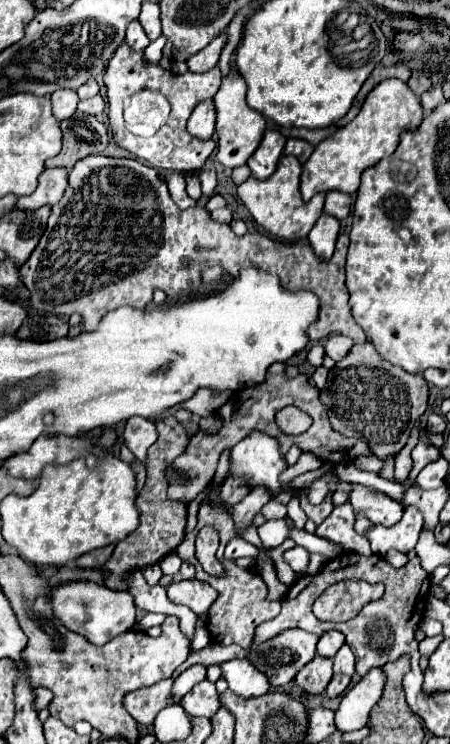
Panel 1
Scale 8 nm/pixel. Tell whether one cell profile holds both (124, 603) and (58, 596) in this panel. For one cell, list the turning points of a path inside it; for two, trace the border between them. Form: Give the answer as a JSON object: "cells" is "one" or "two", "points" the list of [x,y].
{"cells":"one","points":[[112,598]]}

